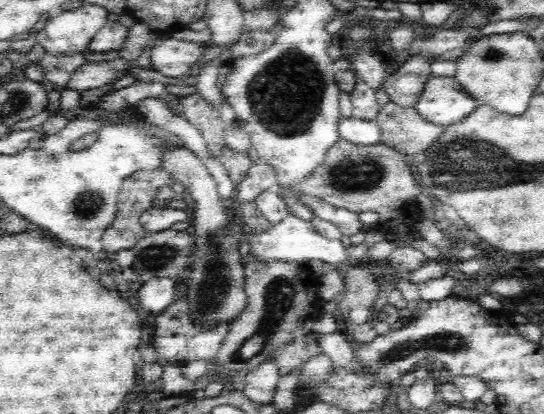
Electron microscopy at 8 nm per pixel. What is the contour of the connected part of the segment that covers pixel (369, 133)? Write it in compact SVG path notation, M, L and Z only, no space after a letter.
M356 117L340 118L338 129L342 138L354 145L371 146L383 143L382 130L374 121L364 121Z

